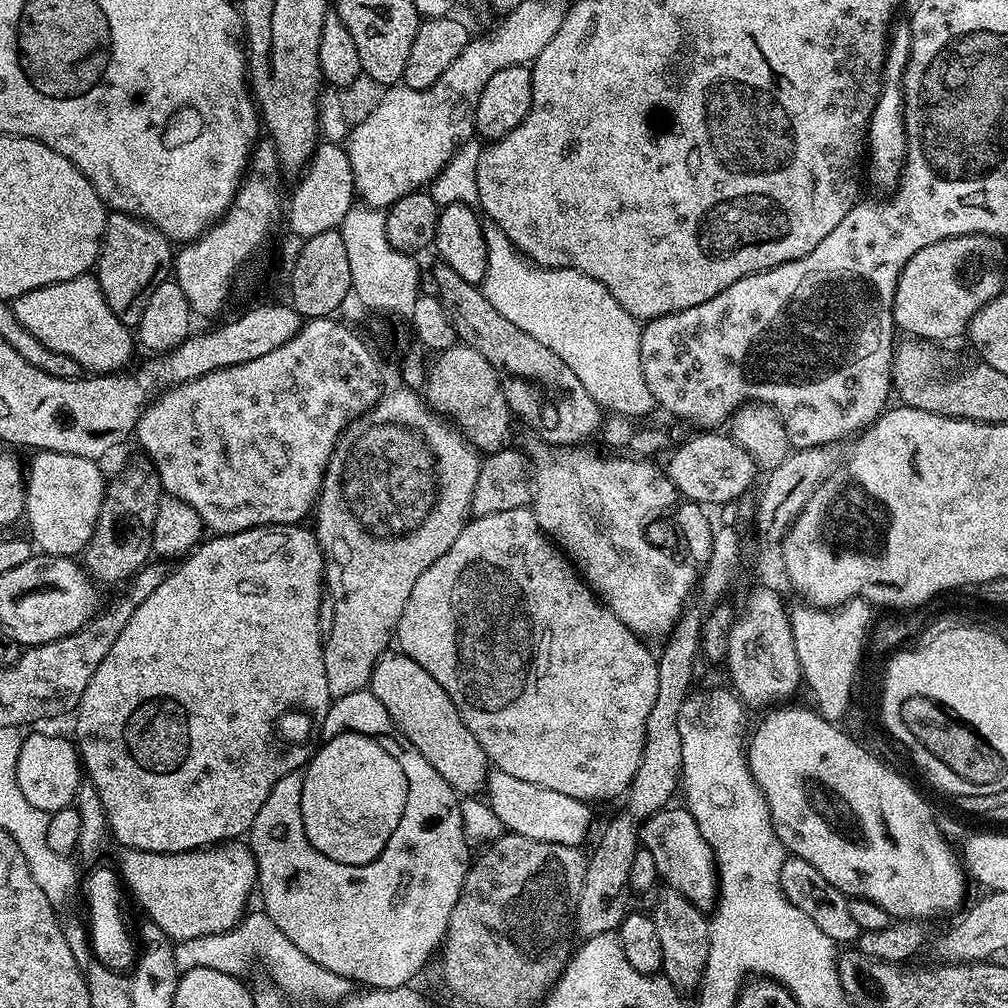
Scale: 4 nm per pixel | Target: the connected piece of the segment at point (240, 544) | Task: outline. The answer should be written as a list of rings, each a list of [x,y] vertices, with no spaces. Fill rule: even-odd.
[[[303,523],[267,524],[261,528],[251,528],[250,530],[242,530],[241,532],[213,535],[212,538],[216,541],[216,568],[212,568],[212,543],[208,539],[205,539],[203,543],[197,547],[196,551],[189,552],[187,556],[183,557],[183,559],[181,559],[179,563],[177,563],[175,567],[169,571],[168,577],[162,582],[162,586],[158,586],[158,590],[154,590],[154,594],[150,594],[150,598],[139,601],[139,603],[131,609],[129,620],[126,622],[125,628],[121,630],[120,634],[118,634],[117,640],[112,646],[110,646],[109,653],[102,658],[101,664],[96,670],[94,670],[93,677],[90,678],[90,682],[86,686],[85,692],[81,695],[80,703],[74,712],[74,717],[76,716],[76,719],[74,719],[74,726],[79,728],[81,736],[78,743],[79,758],[80,760],[85,758],[85,756],[88,756],[88,752],[108,752],[108,756],[112,756],[112,748],[116,748],[116,756],[112,756],[112,760],[88,760],[82,764],[83,771],[86,773],[90,768],[116,768],[116,764],[124,764],[124,768],[128,768],[128,772],[89,772],[87,774],[96,777],[97,783],[103,784],[105,792],[109,793],[108,797],[105,799],[105,803],[109,804],[107,812],[113,815],[112,821],[109,822],[110,832],[113,832],[113,834],[116,835],[122,843],[126,844],[124,846],[127,849],[138,852],[191,852],[193,848],[215,846],[221,842],[227,842],[243,837],[243,832],[245,835],[245,833],[251,829],[254,818],[258,814],[258,810],[262,810],[260,802],[264,800],[264,796],[267,796],[267,793],[274,790],[274,786],[279,780],[281,780],[282,777],[284,777],[284,775],[288,772],[295,772],[300,768],[298,764],[297,751],[278,746],[273,741],[272,700],[276,702],[276,706],[278,706],[278,702],[282,702],[282,704],[284,704],[284,706],[282,706],[282,710],[287,707],[287,703],[297,702],[308,705],[312,702],[310,692],[315,693],[322,686],[328,685],[328,679],[326,678],[326,662],[324,661],[324,646],[320,635],[320,627],[318,626],[318,618],[320,617],[320,609],[322,607],[320,596],[322,600],[322,593],[326,588],[326,581],[324,579],[324,551],[322,551],[320,544],[316,540],[315,531],[313,531],[311,527],[304,527],[305,525]],[[262,688],[266,688],[266,690],[270,692],[270,710],[268,710],[268,704],[266,704],[266,712],[264,712],[264,716],[262,716],[262,712],[254,714],[254,716],[260,716],[260,722],[258,722],[258,724],[254,724],[254,726],[252,726],[252,730],[250,730],[250,728],[242,728],[242,726],[246,726],[246,724],[248,724],[248,722],[246,722],[246,718],[250,720],[252,712],[250,712],[250,710],[242,710],[242,706],[240,706],[238,702],[242,702],[242,700],[246,700],[246,702],[248,702],[248,700],[254,700],[254,698],[252,698],[252,696],[254,696],[254,690],[256,690],[256,694],[260,694],[260,692],[262,692]]]

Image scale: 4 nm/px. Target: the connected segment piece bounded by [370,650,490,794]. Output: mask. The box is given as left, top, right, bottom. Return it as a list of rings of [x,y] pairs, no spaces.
[[[399,650],[381,656],[372,671],[370,696],[456,793],[480,794],[485,791],[490,775],[488,757],[484,755],[478,738],[474,738],[466,722],[462,722],[450,694],[446,694],[446,690],[442,690],[442,686],[418,666],[418,662]]]

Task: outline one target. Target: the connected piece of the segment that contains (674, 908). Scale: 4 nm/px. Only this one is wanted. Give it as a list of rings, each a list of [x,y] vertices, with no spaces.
[[[665,887],[664,893],[656,900],[656,909],[650,912],[656,923],[658,938],[662,942],[662,975],[681,994],[695,993],[704,980],[706,958],[708,957],[708,925],[705,913],[695,908],[682,894]]]

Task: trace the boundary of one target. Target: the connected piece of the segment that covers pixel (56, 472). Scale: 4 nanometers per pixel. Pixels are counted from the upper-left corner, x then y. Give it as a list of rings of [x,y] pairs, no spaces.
[[[37,451],[36,456],[26,468],[26,483],[28,485],[28,507],[26,509],[26,521],[28,520],[28,528],[30,533],[30,539],[37,549],[43,555],[46,556],[70,556],[73,558],[79,557],[84,551],[84,547],[90,542],[90,538],[94,534],[94,526],[98,522],[98,514],[102,510],[102,502],[104,501],[104,494],[106,491],[106,476],[100,473],[100,464],[94,460],[87,460],[81,456],[75,456],[74,454],[62,454],[61,452],[41,452]]]

